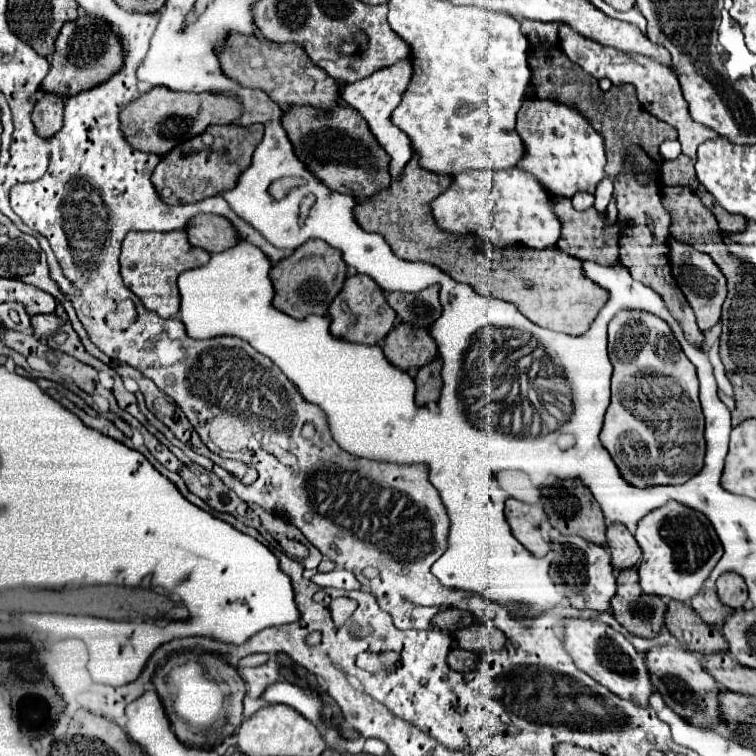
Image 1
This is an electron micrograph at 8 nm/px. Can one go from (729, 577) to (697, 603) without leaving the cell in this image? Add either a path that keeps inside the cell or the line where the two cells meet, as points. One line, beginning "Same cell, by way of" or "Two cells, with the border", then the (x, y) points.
Two cells, with the border (715, 588), (720, 602), (733, 608), (735, 611)

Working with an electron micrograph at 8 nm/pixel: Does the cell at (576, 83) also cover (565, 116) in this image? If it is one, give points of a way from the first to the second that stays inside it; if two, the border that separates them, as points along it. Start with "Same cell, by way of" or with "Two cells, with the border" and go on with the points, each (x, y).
Two cells, with the border (542, 99), (571, 106), (577, 110), (577, 113), (583, 114), (584, 118), (587, 118), (588, 122), (592, 125)

